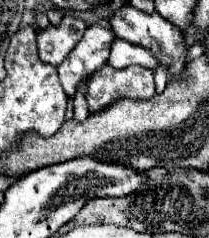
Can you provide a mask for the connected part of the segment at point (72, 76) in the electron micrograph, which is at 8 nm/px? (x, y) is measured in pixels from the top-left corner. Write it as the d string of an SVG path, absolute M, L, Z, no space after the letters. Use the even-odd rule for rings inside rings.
M93 24L87 28L85 36L75 46L75 50L67 56L67 60L63 60L57 66L57 74L67 98L75 96L77 86L83 78L91 76L99 66L107 62L107 56L115 38L117 36L107 26Z

